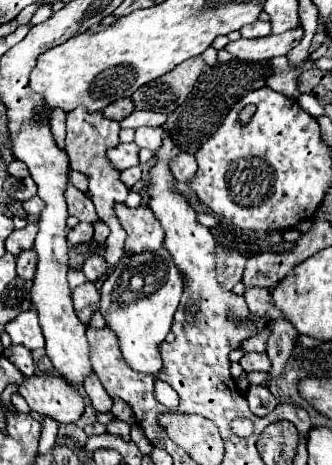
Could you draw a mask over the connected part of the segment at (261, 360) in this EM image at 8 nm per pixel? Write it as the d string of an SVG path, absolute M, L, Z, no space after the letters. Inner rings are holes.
M246 353L240 359L240 365L244 367L246 373L252 371L270 371L270 359L266 353Z

